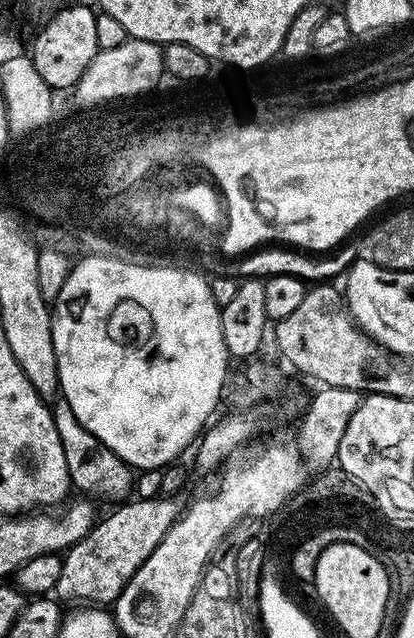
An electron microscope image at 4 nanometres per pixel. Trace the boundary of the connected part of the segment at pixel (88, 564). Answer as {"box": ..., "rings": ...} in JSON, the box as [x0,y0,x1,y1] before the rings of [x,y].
{"box":[53,497,184,605],"rings":[[[178,497],[135,498],[134,503],[126,501],[115,506],[118,508],[107,519],[99,518],[95,522],[94,528],[83,539],[76,541],[76,545],[72,545],[64,552],[62,568],[60,569],[60,581],[56,581],[53,594],[63,604],[113,605],[117,603],[120,593],[128,585],[128,581],[136,573],[136,569],[140,569],[140,565],[144,565],[144,561],[148,561],[148,557],[152,557],[152,549],[156,549],[156,545],[160,545],[160,541],[164,541],[164,537],[172,529],[172,525],[177,521],[179,515],[182,514],[184,510],[182,501]]]}

